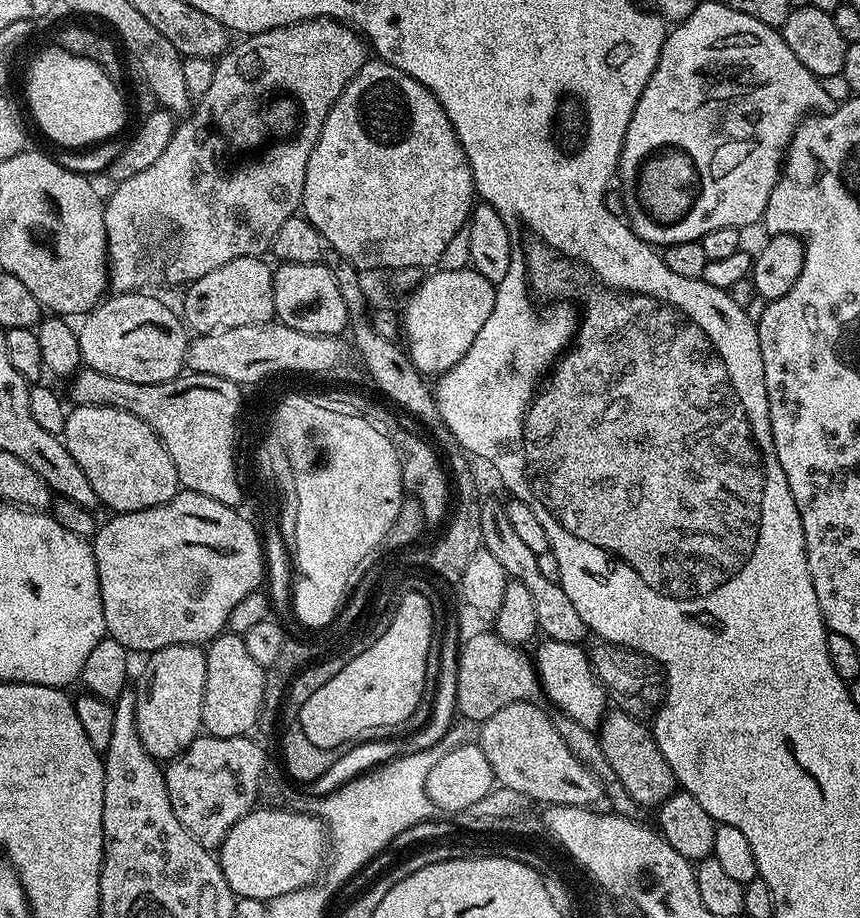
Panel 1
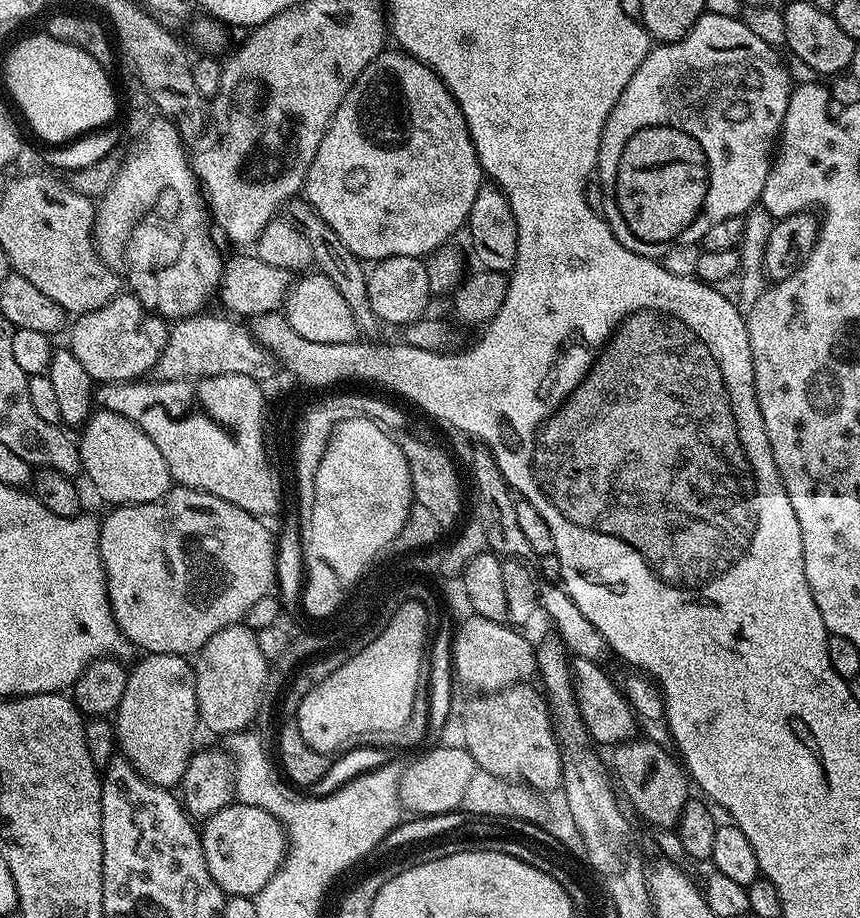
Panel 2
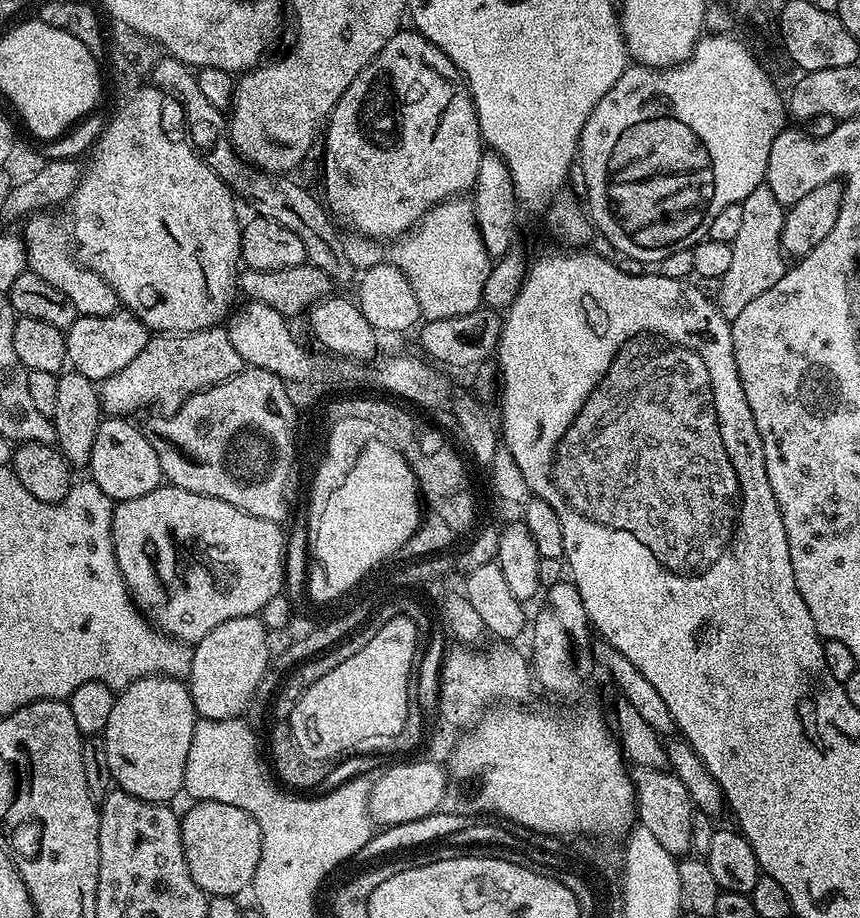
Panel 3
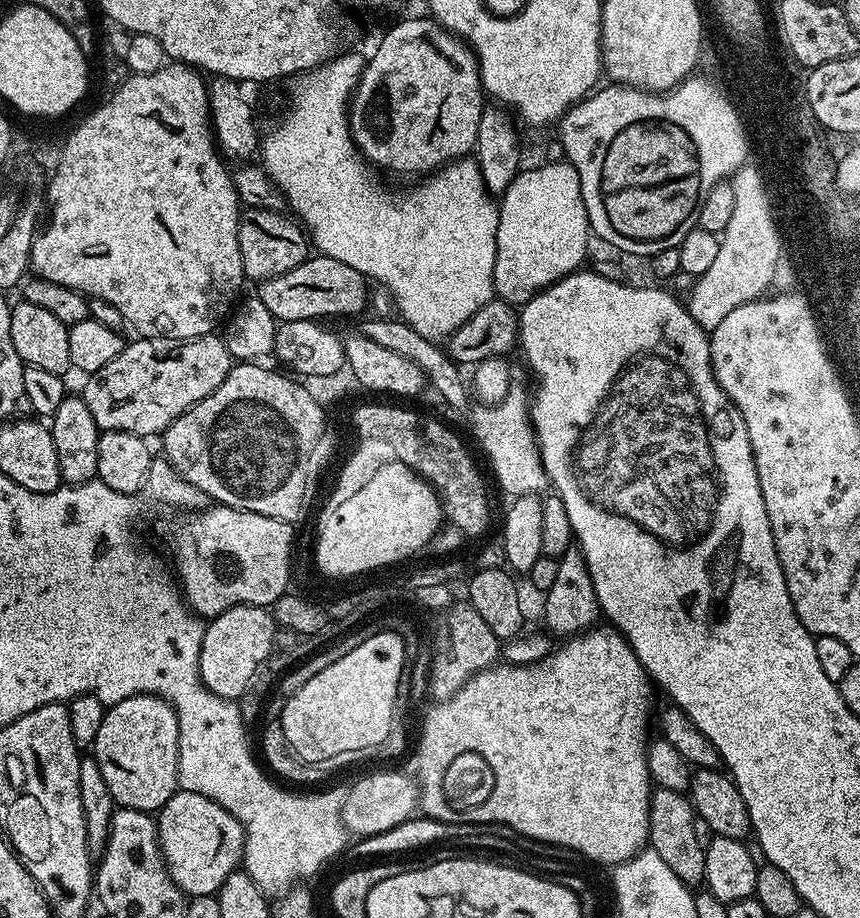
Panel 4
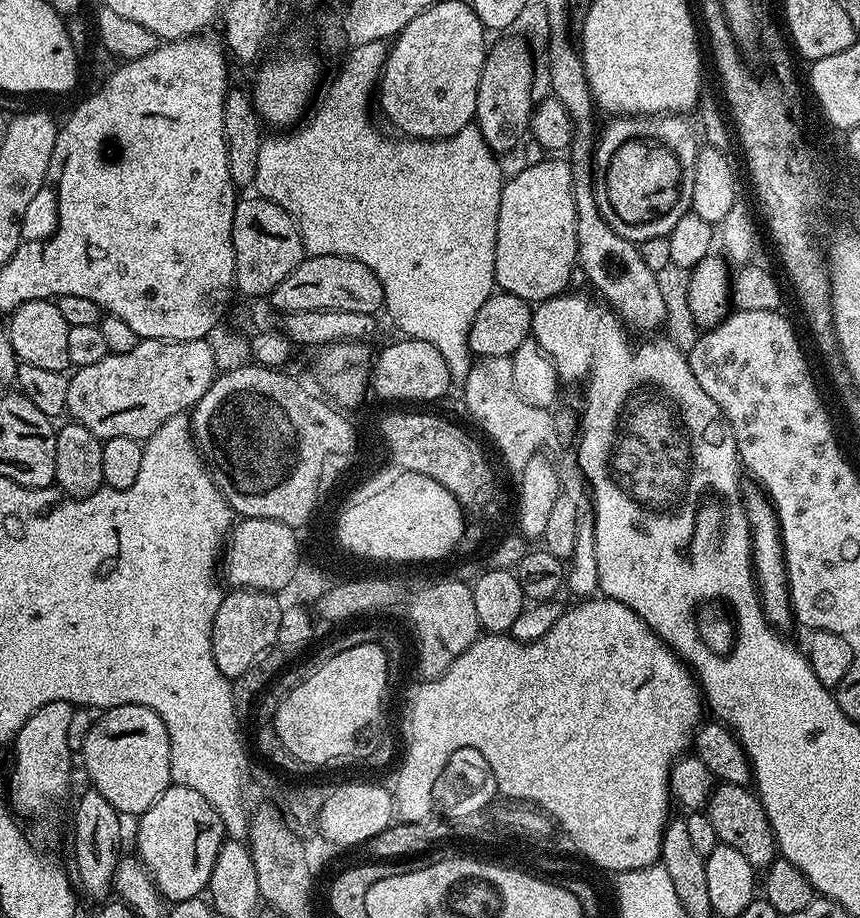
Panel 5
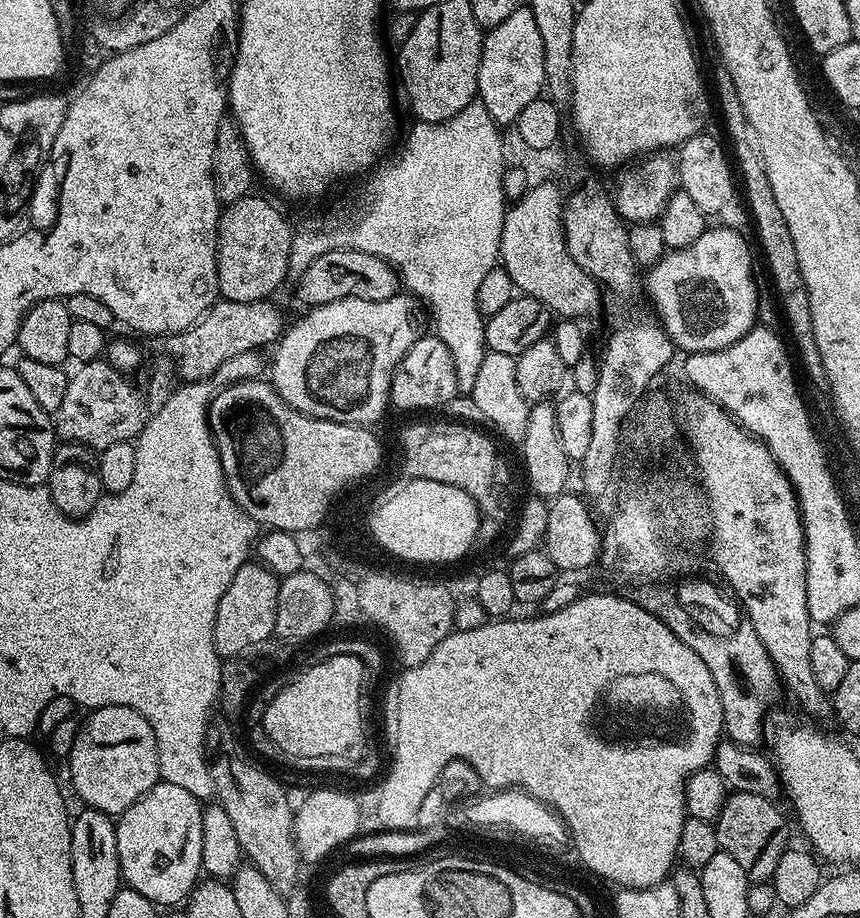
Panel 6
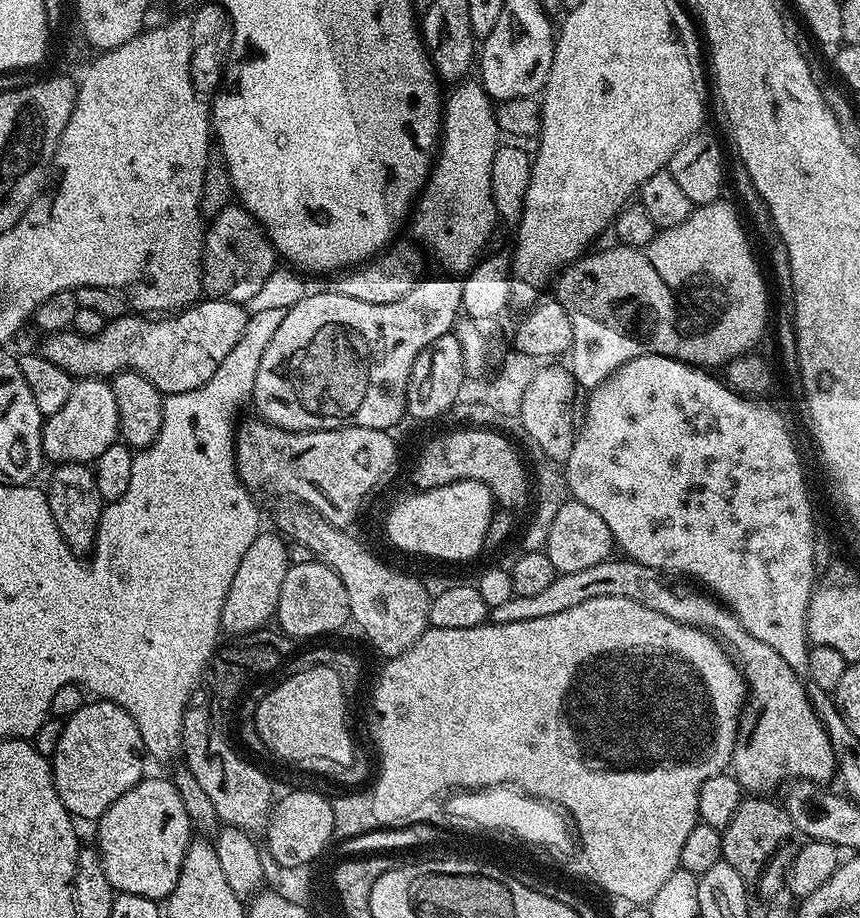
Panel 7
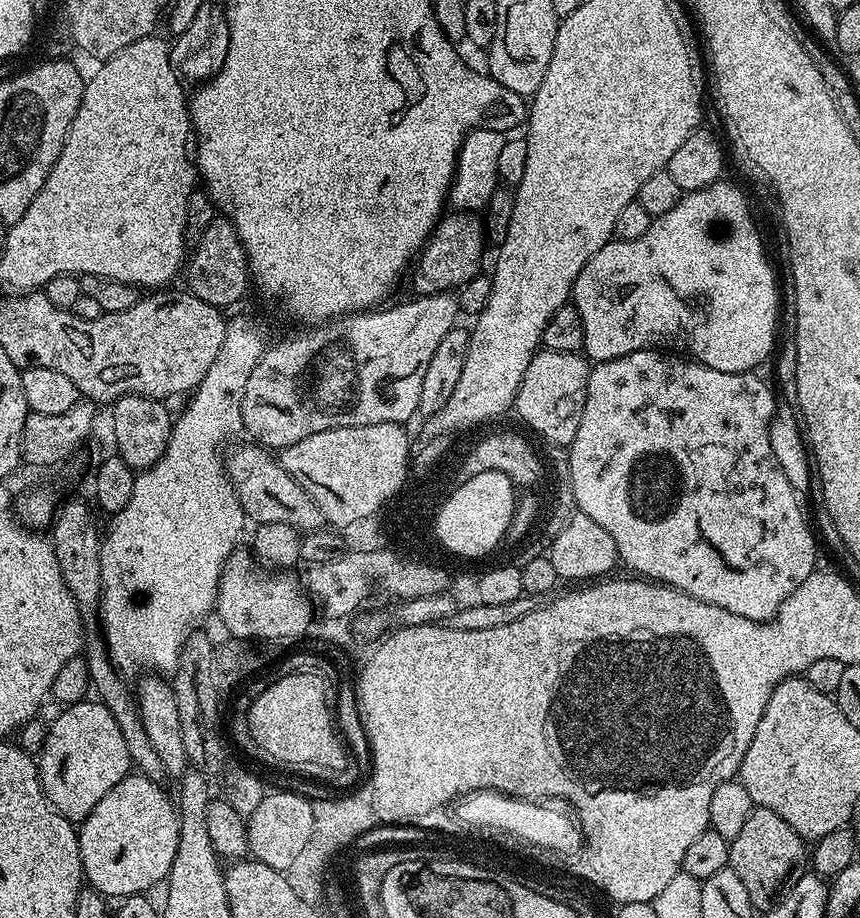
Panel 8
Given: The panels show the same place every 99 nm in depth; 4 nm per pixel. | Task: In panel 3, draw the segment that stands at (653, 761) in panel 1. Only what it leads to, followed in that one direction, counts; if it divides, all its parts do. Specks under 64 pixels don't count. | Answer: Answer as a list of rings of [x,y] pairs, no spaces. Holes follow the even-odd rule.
[[[633,767],[630,772],[632,790],[636,793],[634,812],[639,825],[653,833],[653,837],[667,852],[677,858],[691,851],[691,827],[693,826],[693,807],[690,794],[686,794],[686,786],[668,768]]]

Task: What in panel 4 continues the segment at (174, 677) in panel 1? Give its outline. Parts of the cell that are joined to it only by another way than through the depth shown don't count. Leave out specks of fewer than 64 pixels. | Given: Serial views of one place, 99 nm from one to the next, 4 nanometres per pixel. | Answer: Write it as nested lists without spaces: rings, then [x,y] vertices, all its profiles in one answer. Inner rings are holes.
[[[138,694],[111,705],[104,713],[90,752],[95,756],[98,770],[102,770],[102,779],[119,807],[156,814],[162,806],[166,806],[168,799],[178,790],[178,762],[180,761],[178,718],[174,709],[160,696]]]

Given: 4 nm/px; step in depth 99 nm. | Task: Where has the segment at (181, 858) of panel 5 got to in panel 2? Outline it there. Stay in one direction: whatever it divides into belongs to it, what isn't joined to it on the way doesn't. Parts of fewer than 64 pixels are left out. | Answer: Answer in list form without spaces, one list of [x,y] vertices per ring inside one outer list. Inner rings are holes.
[[[239,802],[226,805],[218,814],[207,817],[199,829],[202,850],[206,854],[206,866],[228,896],[255,897],[274,878],[280,864],[288,854],[288,834],[274,818],[258,806],[246,806]]]

